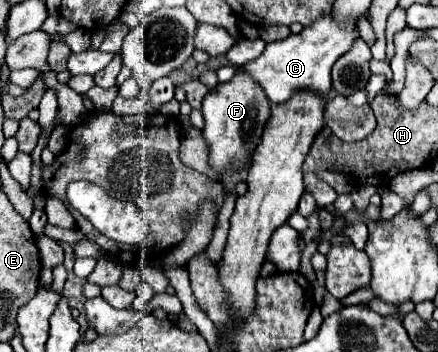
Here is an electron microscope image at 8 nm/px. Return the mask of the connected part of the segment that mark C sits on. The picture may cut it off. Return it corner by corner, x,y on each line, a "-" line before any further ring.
329,16
319,18
317,22
313,22
313,26
303,28
301,34
289,34
285,40
277,40
267,44
267,48
263,50
263,54
251,62
247,62
245,66
241,66
241,70
245,74
249,74
267,94
267,100
271,104
283,104
287,102
291,96
295,96
301,90
309,90
315,92
319,96
331,92
331,66
335,64
335,60
339,56
343,56
353,40
357,38
357,26
353,24
353,30
349,30
349,34
341,34
341,30
337,30
337,26
329,26

